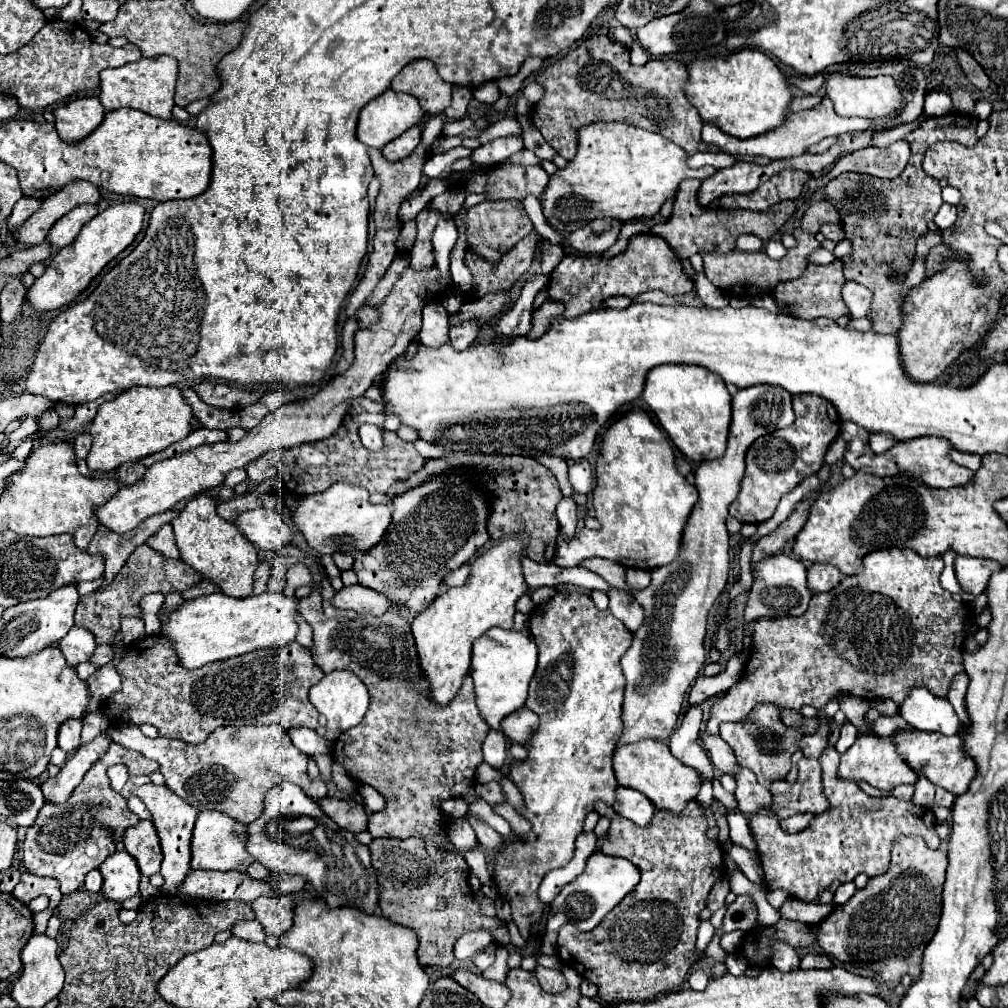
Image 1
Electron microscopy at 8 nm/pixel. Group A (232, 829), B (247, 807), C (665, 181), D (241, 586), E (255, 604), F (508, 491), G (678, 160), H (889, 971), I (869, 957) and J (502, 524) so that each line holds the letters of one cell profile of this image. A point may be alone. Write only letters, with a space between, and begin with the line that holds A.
A
B
C G
D
E
F J
H I

